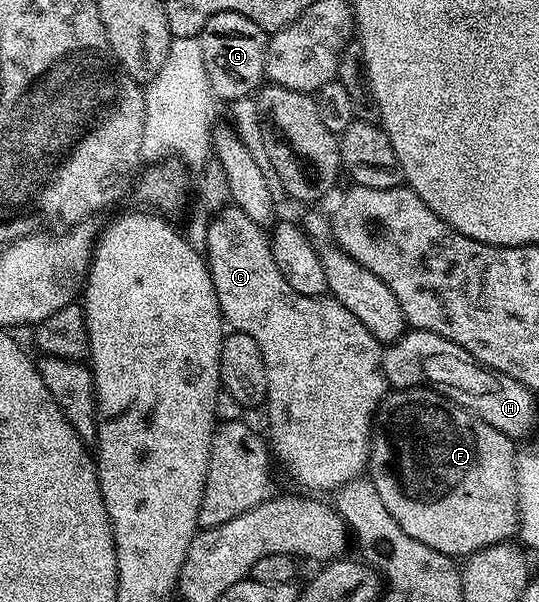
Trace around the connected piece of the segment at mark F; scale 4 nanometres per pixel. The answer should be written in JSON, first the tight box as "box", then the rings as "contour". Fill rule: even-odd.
{"box":[367,389,519,559],"contour":[[[399,389],[390,392],[377,411],[369,439],[367,473],[379,499],[383,499],[383,507],[391,511],[395,523],[399,523],[411,539],[419,539],[419,543],[427,543],[427,547],[448,557],[464,559],[483,547],[508,541],[518,532],[519,453],[513,450],[513,445],[514,438],[495,431],[491,423],[468,413],[434,389]]]}

